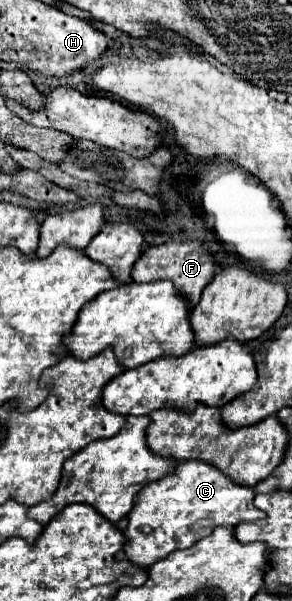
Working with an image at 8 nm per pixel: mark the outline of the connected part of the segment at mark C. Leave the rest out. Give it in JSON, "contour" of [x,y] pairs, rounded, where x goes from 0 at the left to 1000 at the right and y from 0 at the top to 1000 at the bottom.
{"contour":[[[616,767],[610,777],[596,780],[596,787],[514,804],[507,810],[493,810],[473,820],[452,850],[438,854],[438,877],[425,884],[432,907],[404,920],[404,930],[438,930],[445,937],[500,947],[521,937],[568,927],[575,920],[664,907],[692,894],[719,890],[719,884],[733,884],[740,877],[808,877],[822,870],[863,870],[863,867],[911,864],[911,854],[877,847],[863,830],[870,830],[863,810],[829,810],[829,807],[795,804],[740,777],[726,777],[699,767]]]}

